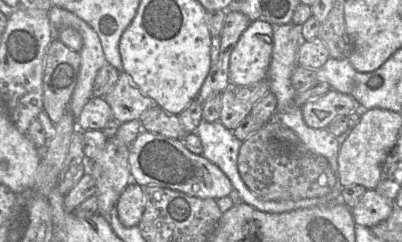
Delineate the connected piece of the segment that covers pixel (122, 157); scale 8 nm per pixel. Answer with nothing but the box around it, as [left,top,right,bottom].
[83,138,132,221]

